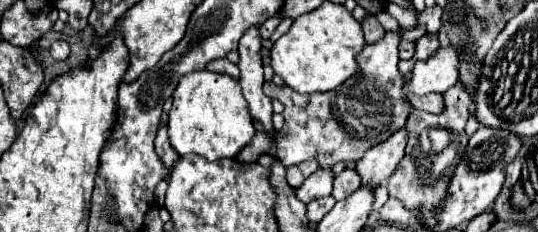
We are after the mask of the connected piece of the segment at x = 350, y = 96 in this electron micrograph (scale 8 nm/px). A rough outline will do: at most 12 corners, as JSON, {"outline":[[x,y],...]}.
{"outline":[[401,29],[327,93],[267,81],[285,167],[365,155],[407,123]]}

